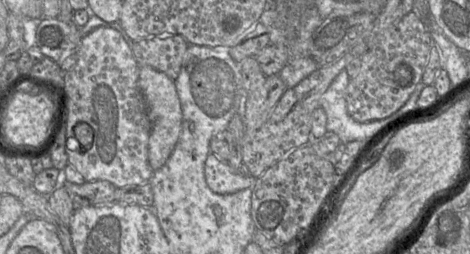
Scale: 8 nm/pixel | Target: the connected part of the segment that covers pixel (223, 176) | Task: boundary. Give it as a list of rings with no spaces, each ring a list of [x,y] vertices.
[[[211,152],[206,158],[204,175],[208,187],[216,194],[232,194],[252,188],[256,178],[251,175],[243,176],[233,170],[227,162],[220,160]]]

